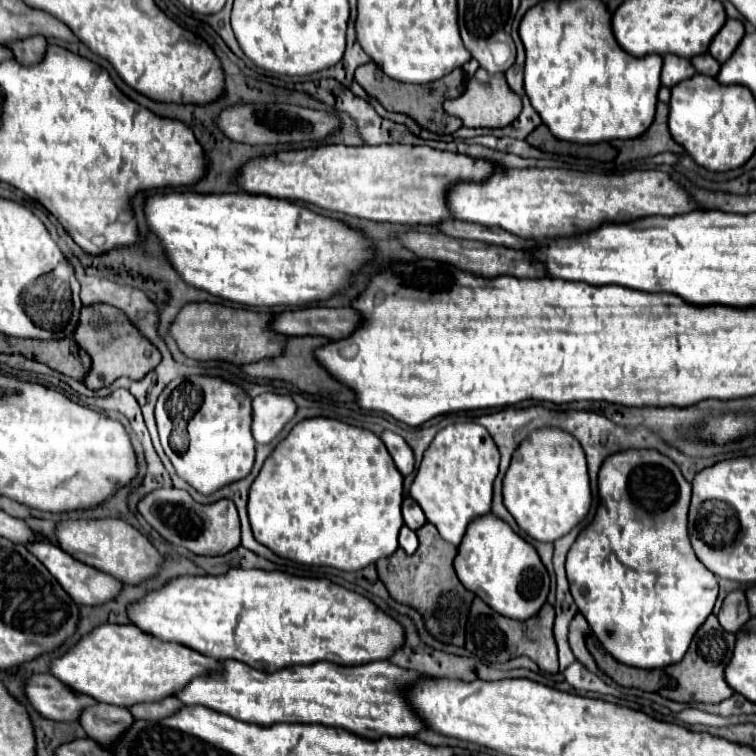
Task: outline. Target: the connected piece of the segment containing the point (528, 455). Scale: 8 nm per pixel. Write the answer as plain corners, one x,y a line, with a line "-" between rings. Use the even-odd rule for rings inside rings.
557,428
531,434
513,454
503,478
503,502
521,530
539,542
555,542
569,534
591,510
591,484
579,442

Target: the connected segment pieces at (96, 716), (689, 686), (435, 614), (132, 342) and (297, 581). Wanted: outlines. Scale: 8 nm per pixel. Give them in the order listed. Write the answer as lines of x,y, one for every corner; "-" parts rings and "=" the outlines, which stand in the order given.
93,704
85,708
79,716
79,724
87,732
87,736
103,746
115,742
133,722
133,716
127,708
113,704
=
709,616
709,620
701,626
701,630
697,632
697,636
693,638
683,662
675,664
675,666
667,666
665,668
665,674
669,678
673,678
677,682
677,688
675,690
669,690
669,688
661,688
659,694
669,698
669,700
675,700
675,702
705,702
705,704
719,704
727,698
733,696
733,690
731,686
725,682
725,664
731,660
731,654
733,654
733,640
731,636
721,628
719,620
715,616
=
425,524
423,528
419,528
417,536
419,536
419,548
413,556
407,556
405,550
399,548
389,558
377,562
377,574
395,602
411,606
423,616
425,628
435,640
443,644
463,646
465,644
465,622
467,622
469,606
475,594
463,588
463,584
459,582
453,570
457,548
451,546
449,542
443,542
435,526
431,524
=
99,306
99,308
83,308
79,326
75,330
75,342
91,356
93,368
83,380
87,388
99,390
105,386
111,386
117,378
127,376
131,380
145,378
147,372
151,372
161,362
159,350
141,336
141,332
127,320
127,316
115,308
=
231,568
225,574
217,574
217,576
177,576
171,578
167,584
163,584
159,590
147,590
147,594
143,598
139,598
137,602
127,606
127,618
131,620
131,624
135,624
139,630
153,634
165,642
177,642
183,644
191,650
197,650
199,654
211,656
215,660
225,660
225,658
233,658
239,662
245,662
249,666
255,666
257,670
279,670
283,666
295,666
295,664
311,664
311,662
335,662
341,666
357,666
357,664
367,664
373,660
387,660
401,644
403,644
403,628
389,618
385,612
381,612
371,600
367,600
361,594
355,594
343,586
333,584
327,578
299,578
287,572
267,572
267,570
245,570
245,568

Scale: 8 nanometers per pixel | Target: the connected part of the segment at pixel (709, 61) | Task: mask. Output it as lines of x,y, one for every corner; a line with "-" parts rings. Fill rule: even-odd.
711,54
695,56
695,58
691,58
691,64
695,66
695,70
697,70
699,74
711,76
711,78
715,78
715,76
719,74
719,68
721,68
721,64
719,64
715,58
711,58

